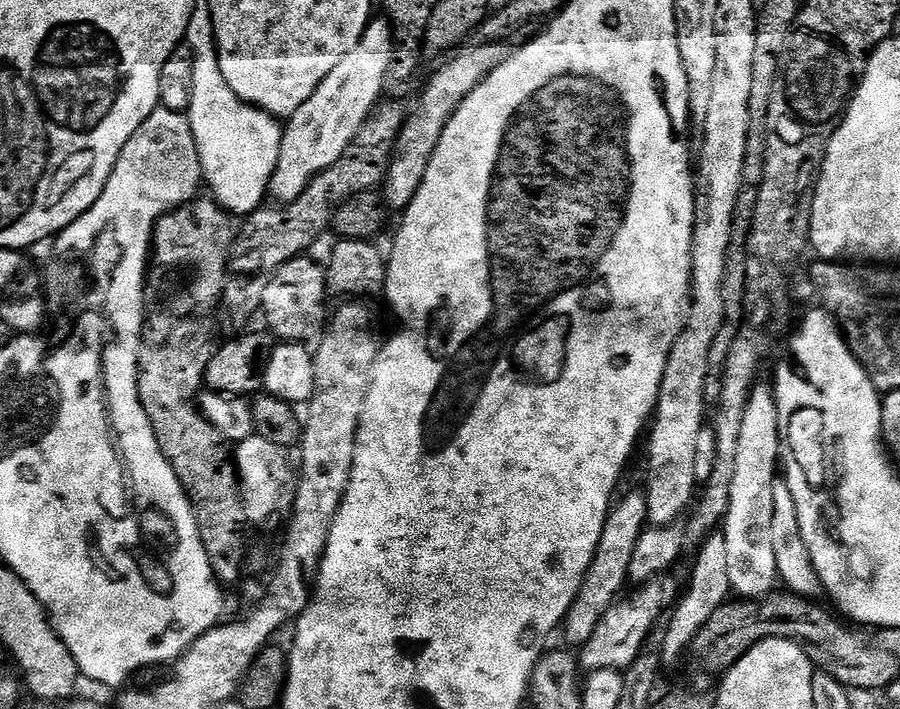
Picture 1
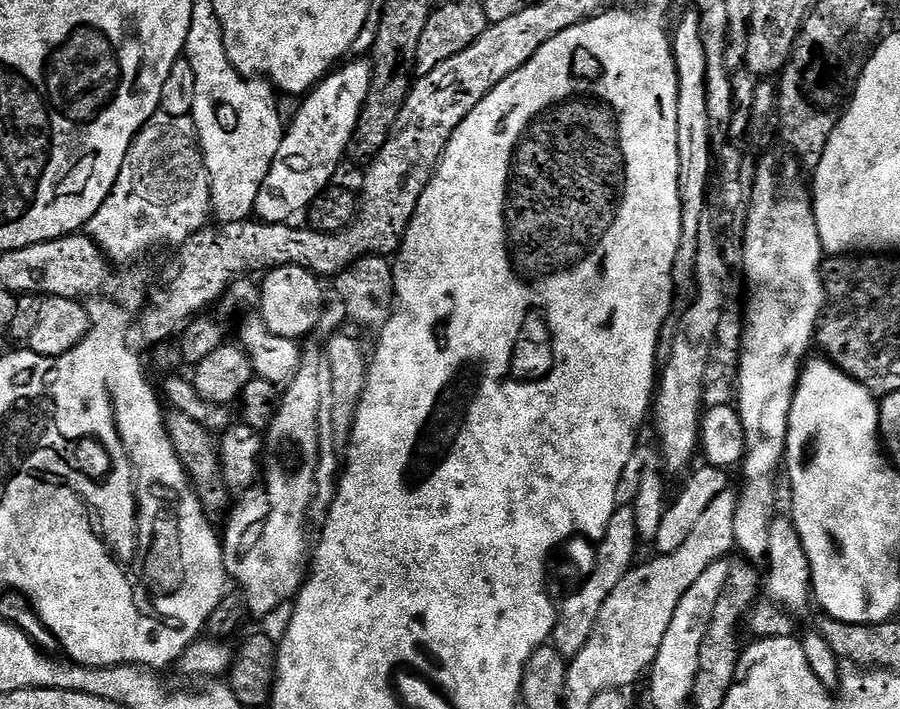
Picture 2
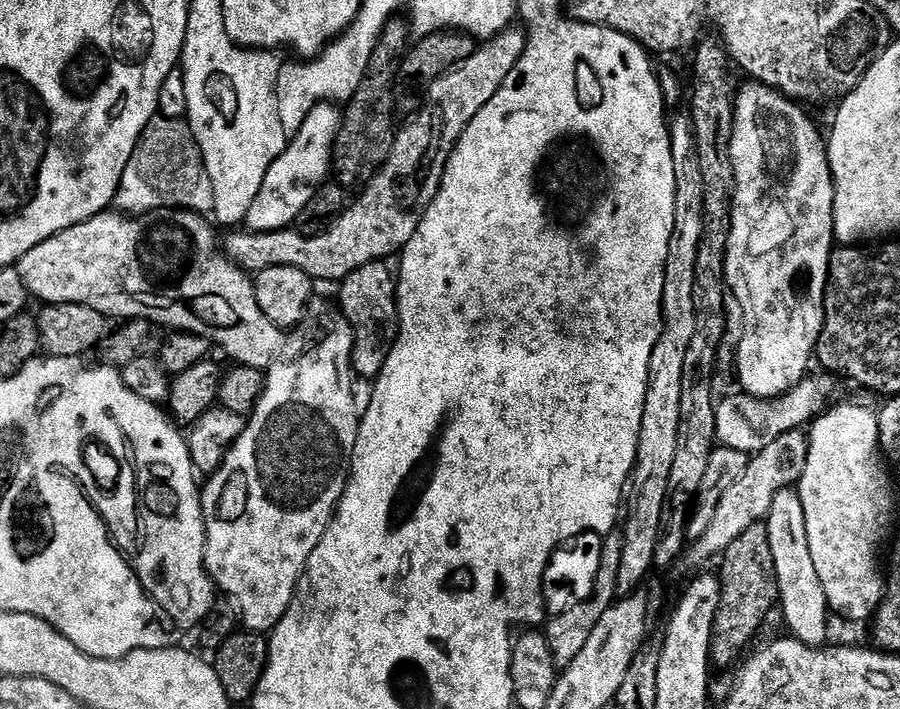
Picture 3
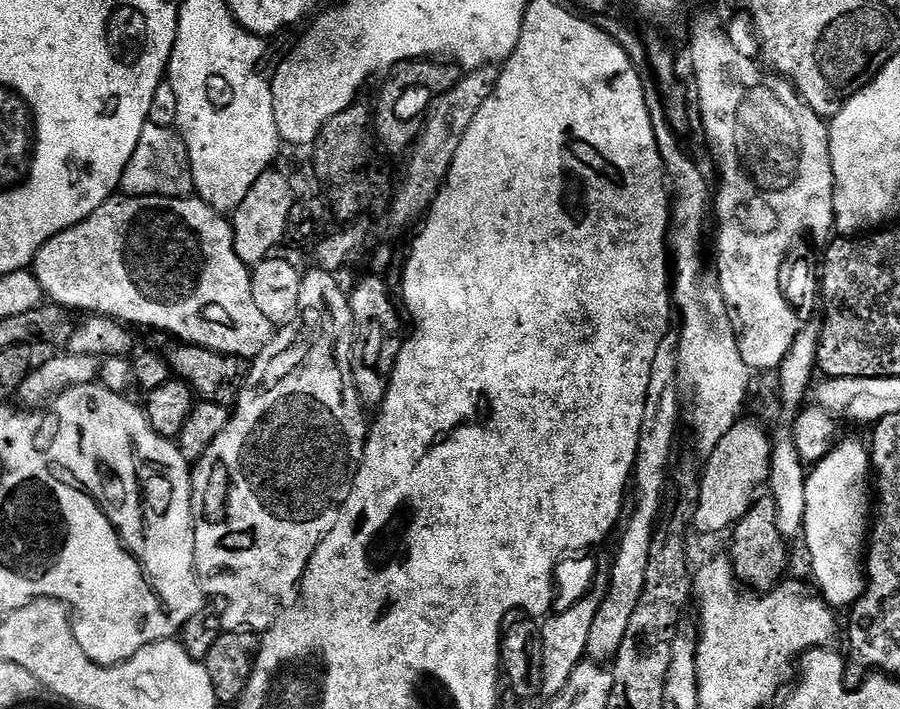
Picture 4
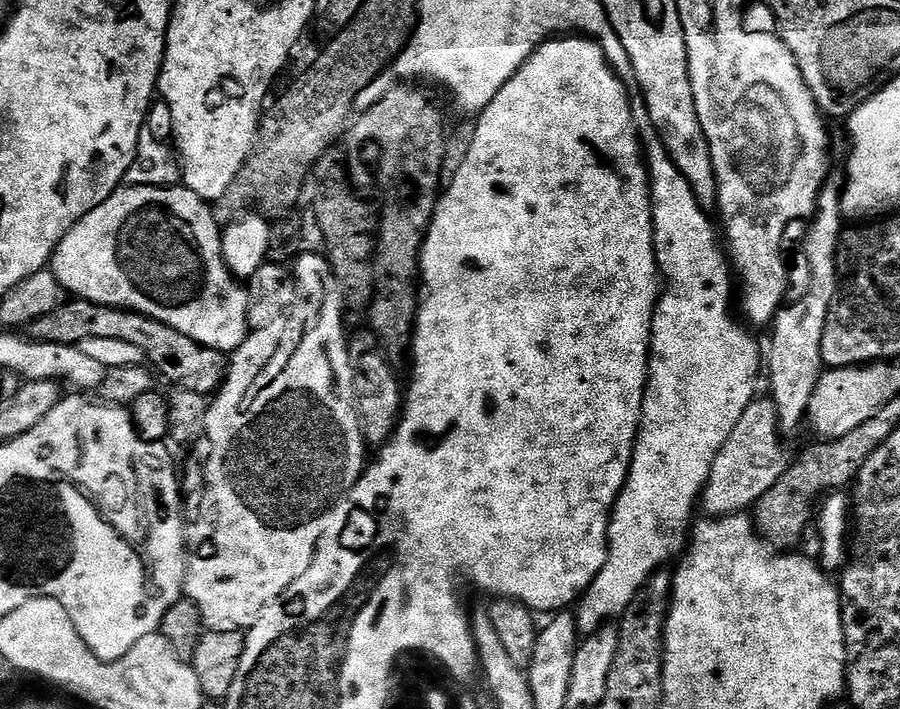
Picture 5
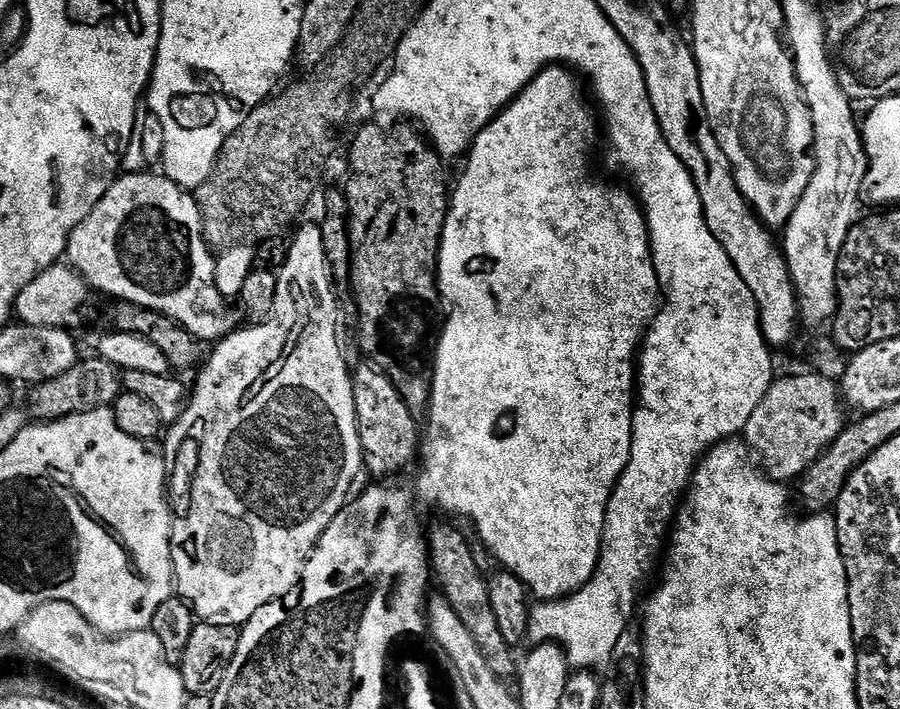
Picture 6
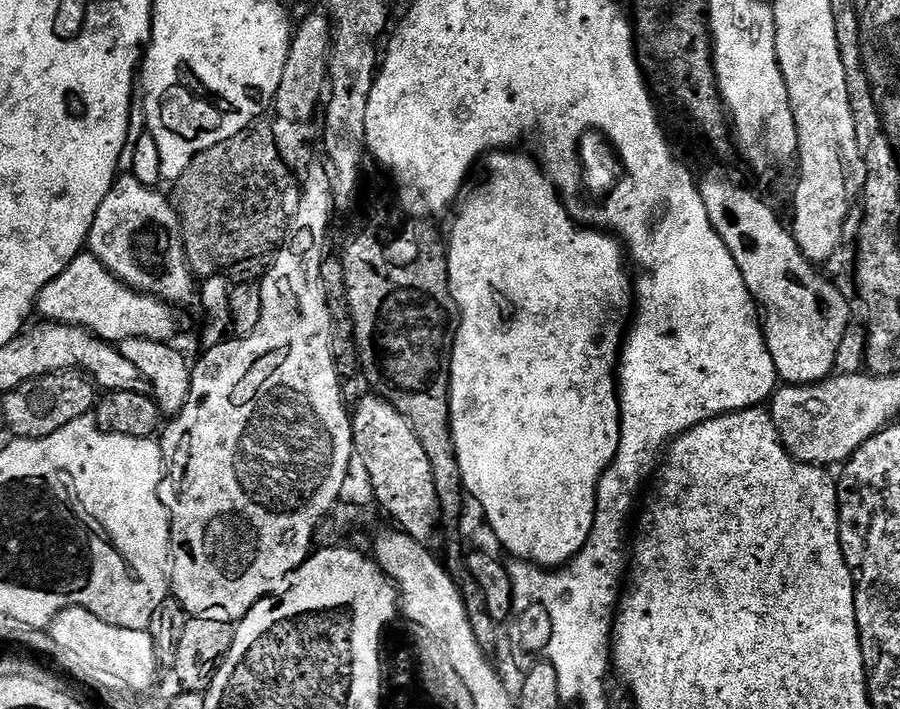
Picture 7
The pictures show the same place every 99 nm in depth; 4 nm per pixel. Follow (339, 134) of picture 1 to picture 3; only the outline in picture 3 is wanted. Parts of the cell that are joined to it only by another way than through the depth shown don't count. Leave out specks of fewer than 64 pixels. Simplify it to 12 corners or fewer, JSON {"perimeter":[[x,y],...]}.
{"perimeter":[[318,104],[266,172],[245,227],[291,227],[331,169],[341,109]]}

